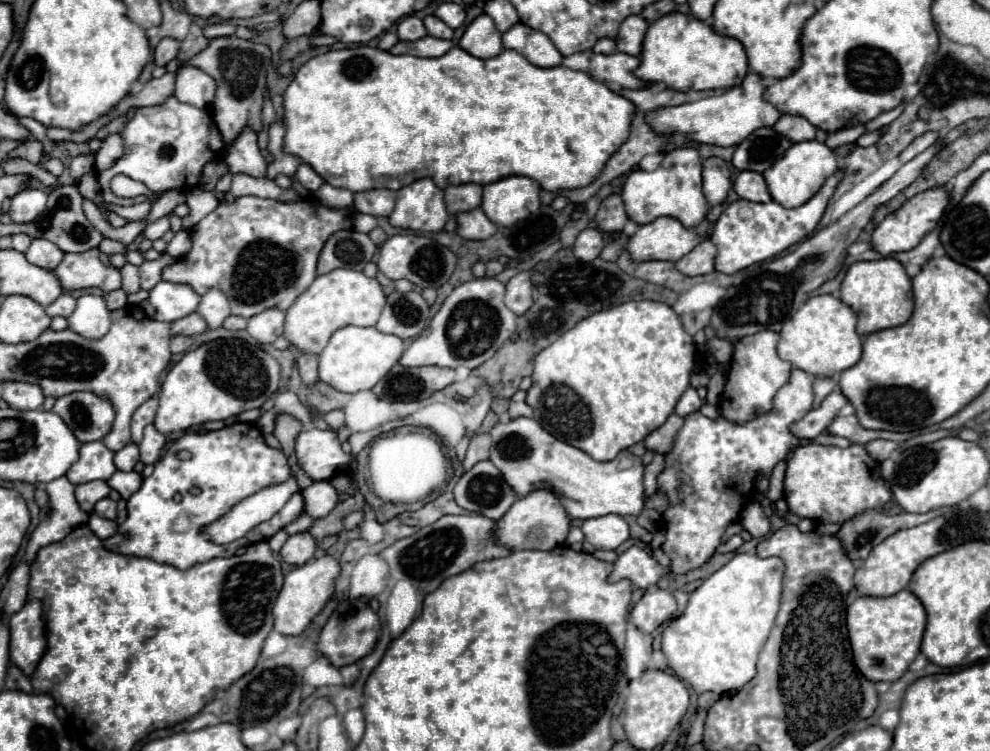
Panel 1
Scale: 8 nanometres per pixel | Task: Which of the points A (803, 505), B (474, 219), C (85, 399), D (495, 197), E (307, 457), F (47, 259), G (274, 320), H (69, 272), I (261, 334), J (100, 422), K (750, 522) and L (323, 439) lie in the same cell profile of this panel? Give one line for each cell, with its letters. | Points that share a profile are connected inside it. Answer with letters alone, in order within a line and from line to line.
A
B
C J
D
E L
F
G I
H
K

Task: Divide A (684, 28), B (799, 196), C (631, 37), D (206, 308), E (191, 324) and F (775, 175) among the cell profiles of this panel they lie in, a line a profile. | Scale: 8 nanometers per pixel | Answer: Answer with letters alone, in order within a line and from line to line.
A
B F
C
D
E

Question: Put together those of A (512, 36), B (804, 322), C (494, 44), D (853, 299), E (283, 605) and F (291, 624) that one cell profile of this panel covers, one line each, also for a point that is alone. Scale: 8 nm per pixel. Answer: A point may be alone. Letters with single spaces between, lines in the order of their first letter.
A
B
C
D
E F

